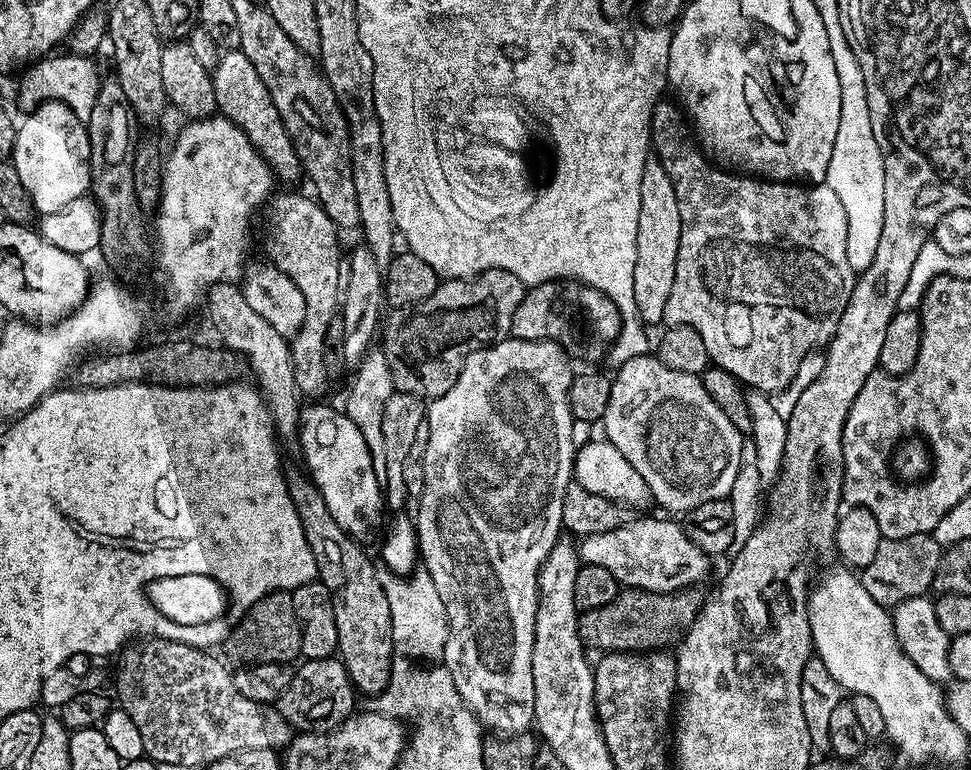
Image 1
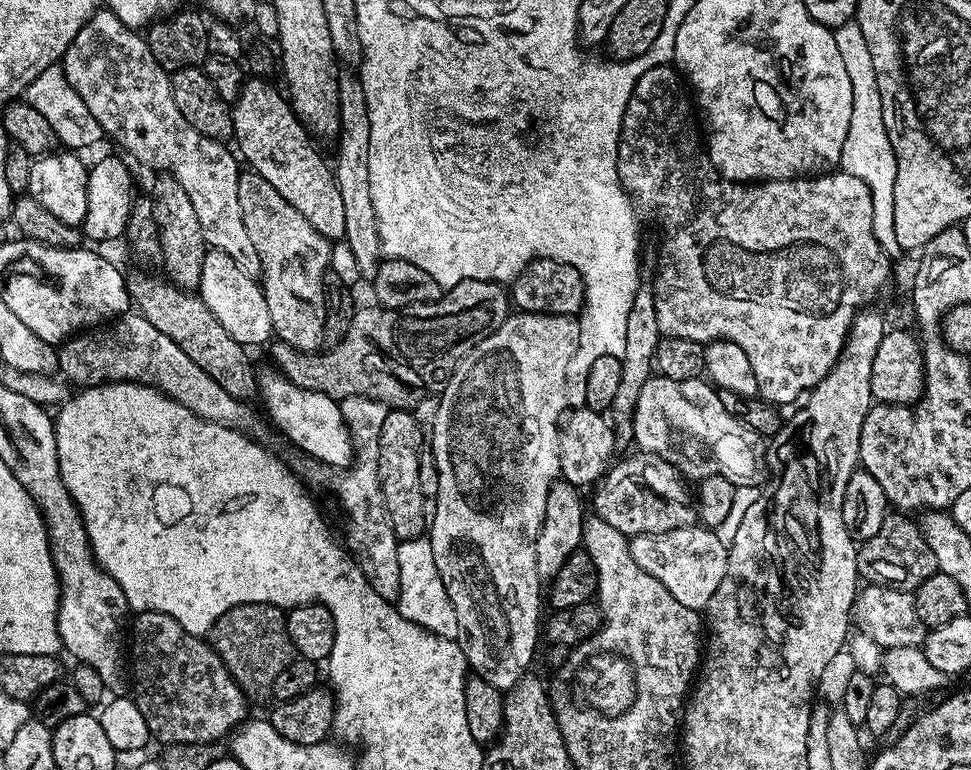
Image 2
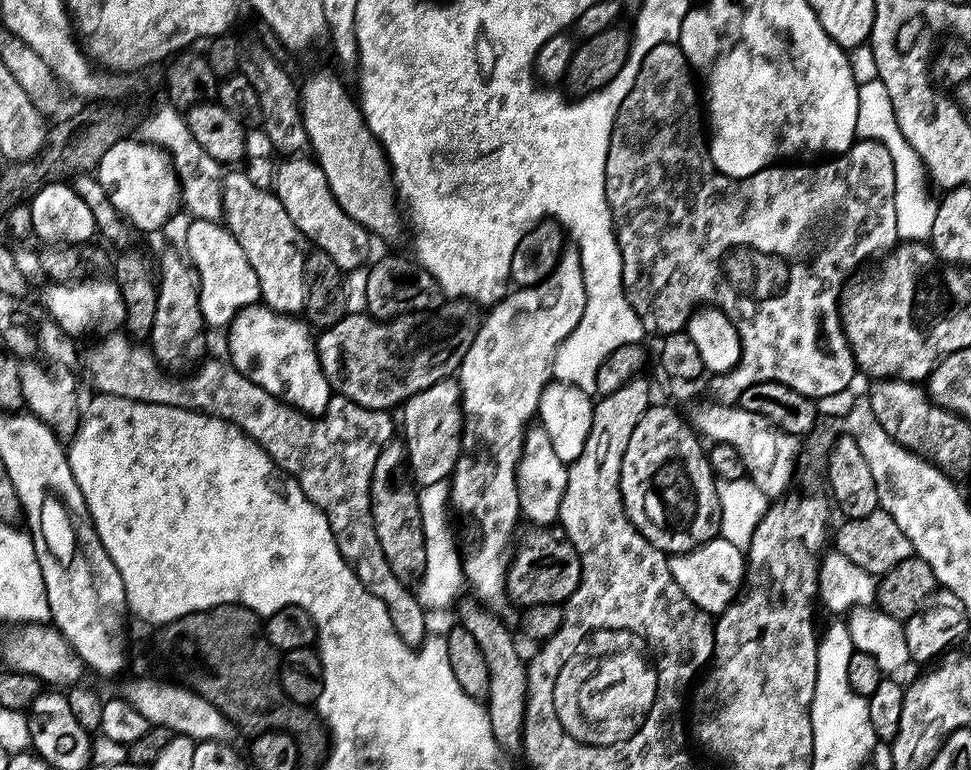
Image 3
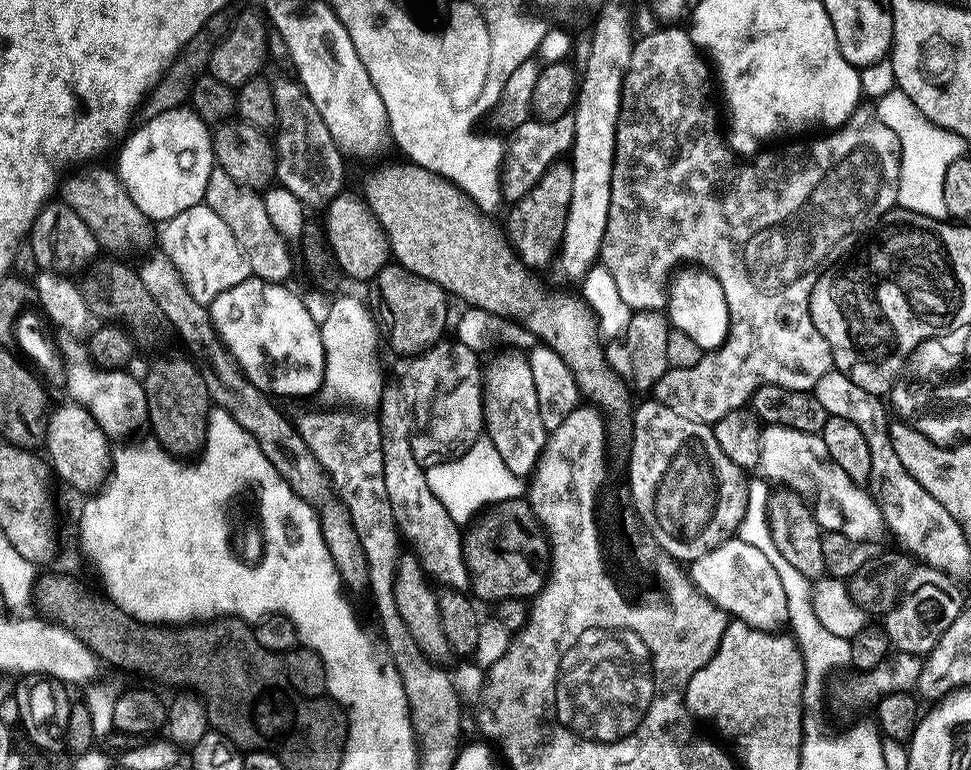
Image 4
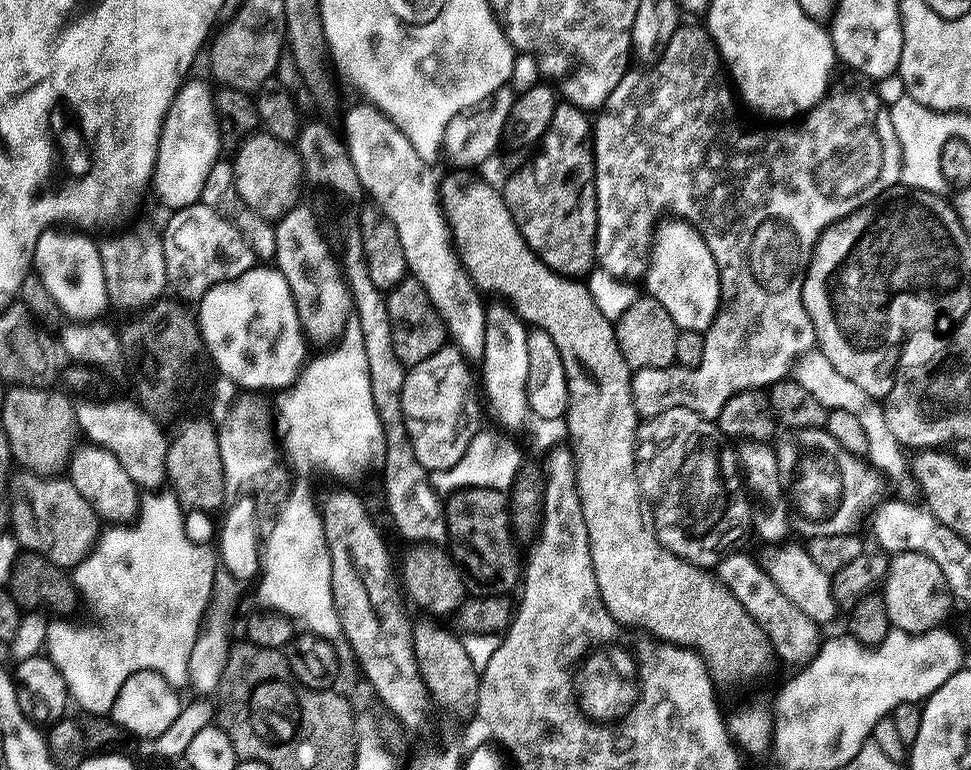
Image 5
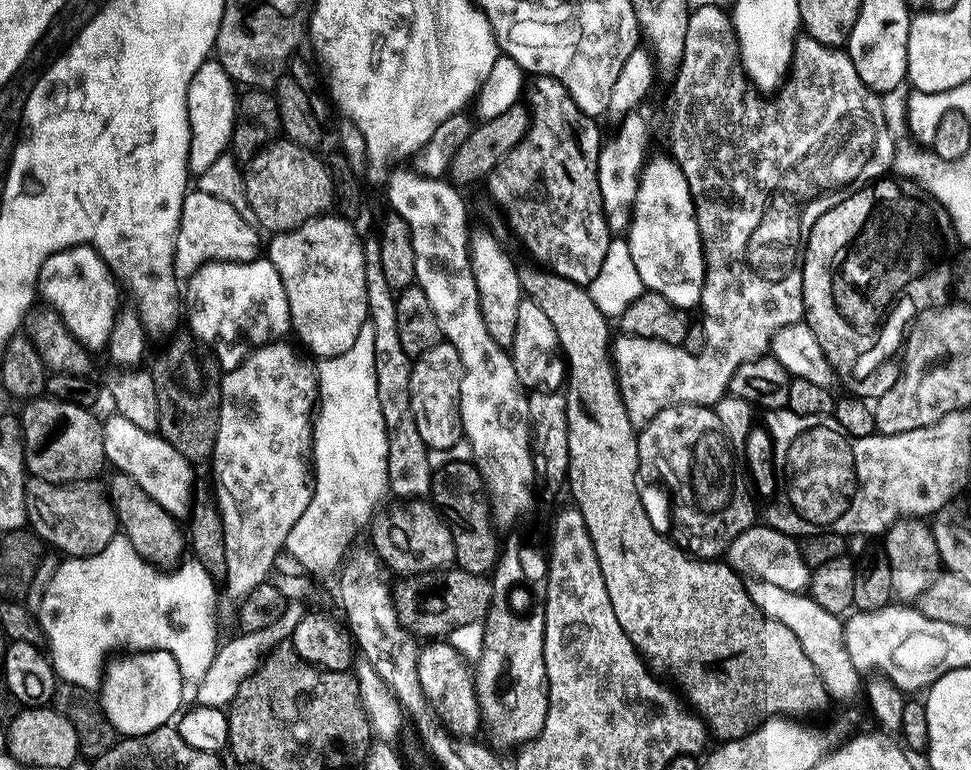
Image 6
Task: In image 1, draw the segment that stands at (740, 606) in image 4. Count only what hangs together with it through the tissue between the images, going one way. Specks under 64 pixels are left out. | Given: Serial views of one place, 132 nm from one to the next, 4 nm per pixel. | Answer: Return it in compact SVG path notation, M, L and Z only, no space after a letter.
M629 519L628 523L621 524L618 528L612 528L602 534L585 536L579 541L578 556L584 564L594 566L606 566L610 574L614 574L617 585L630 588L644 588L648 592L677 592L683 588L691 588L699 585L699 580L708 576L708 564L710 558L696 546L684 533L683 527L672 520L636 520Z

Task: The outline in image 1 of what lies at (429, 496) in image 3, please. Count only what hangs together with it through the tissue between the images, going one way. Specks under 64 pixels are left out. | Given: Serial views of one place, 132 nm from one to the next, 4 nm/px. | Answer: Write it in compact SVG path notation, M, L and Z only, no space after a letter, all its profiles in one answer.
M416 570L407 578L396 574L383 577L386 602L390 602L390 622L392 623L392 643L397 653L416 662L436 662L443 657L448 637L446 606L438 598L438 590L430 574Z

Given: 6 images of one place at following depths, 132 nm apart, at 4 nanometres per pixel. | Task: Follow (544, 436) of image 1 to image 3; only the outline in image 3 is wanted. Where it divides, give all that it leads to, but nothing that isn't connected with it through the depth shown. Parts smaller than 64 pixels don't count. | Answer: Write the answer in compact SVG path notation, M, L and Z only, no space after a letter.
M574 246L565 247L560 253L560 261L556 263L556 268L542 282L538 282L529 288L516 288L509 291L503 298L497 299L496 303L491 305L492 312L483 317L480 321L480 329L470 346L466 350L464 360L460 363L458 369L458 379L460 381L460 405L464 411L464 433L460 439L460 457L454 466L450 477L450 504L460 516L464 516L464 544L462 540L462 559L464 561L464 579L467 587L472 587L471 595L488 611L500 614L507 604L510 604L508 594L508 566L510 563L509 552L513 547L514 539L512 535L516 532L516 523L521 523L520 502L518 500L518 490L516 489L516 471L520 465L520 455L524 445L524 436L529 430L530 425L537 419L540 410L540 399L542 390L553 379L552 359L558 350L558 346L573 332L575 328L581 327L584 322L584 311L586 310L586 282L582 278L582 262L580 261L580 251Z

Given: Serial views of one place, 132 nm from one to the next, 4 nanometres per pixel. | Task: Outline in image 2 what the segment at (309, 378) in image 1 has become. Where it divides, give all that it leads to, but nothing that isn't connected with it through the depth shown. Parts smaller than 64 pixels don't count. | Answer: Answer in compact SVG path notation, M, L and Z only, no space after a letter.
M248 170L241 175L238 202L242 202L246 234L250 234L254 250L258 250L262 287L266 306L270 306L275 339L299 352L315 354L321 351L323 326L330 307L329 301L324 301L324 275L330 272L333 245L256 172Z

